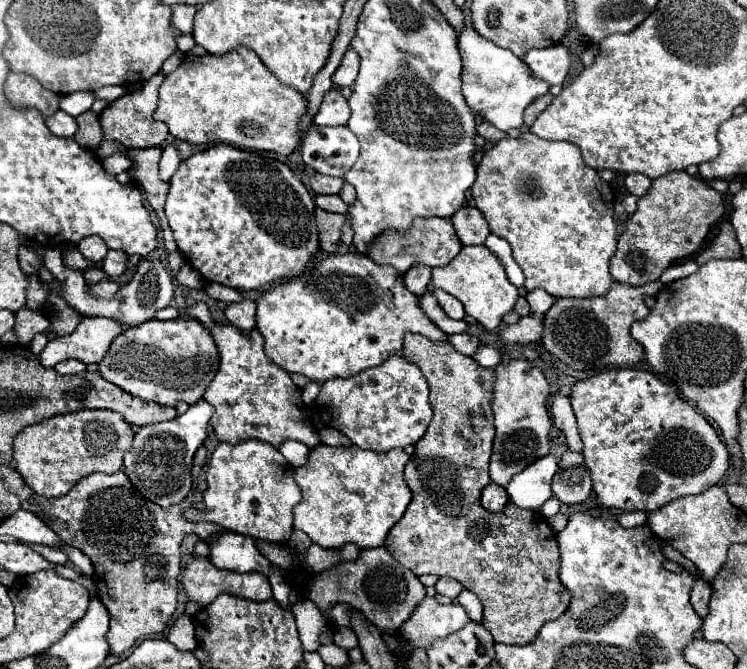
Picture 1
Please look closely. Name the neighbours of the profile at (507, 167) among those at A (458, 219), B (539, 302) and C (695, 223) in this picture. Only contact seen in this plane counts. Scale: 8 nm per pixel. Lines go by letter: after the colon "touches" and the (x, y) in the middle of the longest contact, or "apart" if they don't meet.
A: touches (482, 216)
B: touches (544, 290)
C: touches (611, 258)

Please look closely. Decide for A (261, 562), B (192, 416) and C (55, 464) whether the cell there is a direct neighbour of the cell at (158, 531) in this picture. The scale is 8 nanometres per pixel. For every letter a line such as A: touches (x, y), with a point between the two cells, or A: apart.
A: touches (217, 534)
B: touches (145, 496)
C: touches (77, 482)

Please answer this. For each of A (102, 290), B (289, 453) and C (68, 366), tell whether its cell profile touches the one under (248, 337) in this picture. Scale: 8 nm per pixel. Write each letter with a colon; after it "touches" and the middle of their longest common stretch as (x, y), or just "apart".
A: apart
B: touches (296, 440)
C: apart

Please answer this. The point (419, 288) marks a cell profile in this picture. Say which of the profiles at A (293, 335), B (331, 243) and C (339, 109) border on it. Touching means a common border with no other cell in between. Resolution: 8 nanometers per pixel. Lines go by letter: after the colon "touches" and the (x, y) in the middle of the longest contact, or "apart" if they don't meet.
A: touches (407, 288)
B: apart
C: apart

